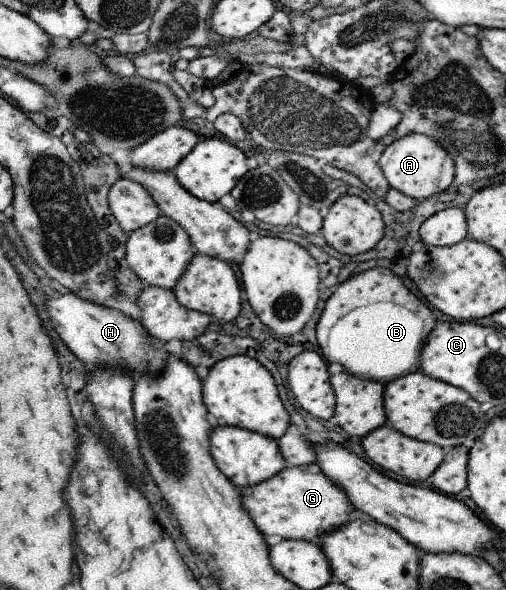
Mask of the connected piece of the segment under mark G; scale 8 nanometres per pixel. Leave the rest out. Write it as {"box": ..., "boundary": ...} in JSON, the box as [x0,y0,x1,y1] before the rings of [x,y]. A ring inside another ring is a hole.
{"box":[239,463,359,542],"boundary":[[[315,463],[283,468],[265,482],[241,488],[239,494],[243,510],[247,510],[262,535],[281,536],[282,539],[316,542],[321,534],[337,530],[359,514],[351,506],[345,490],[335,486]]]}

